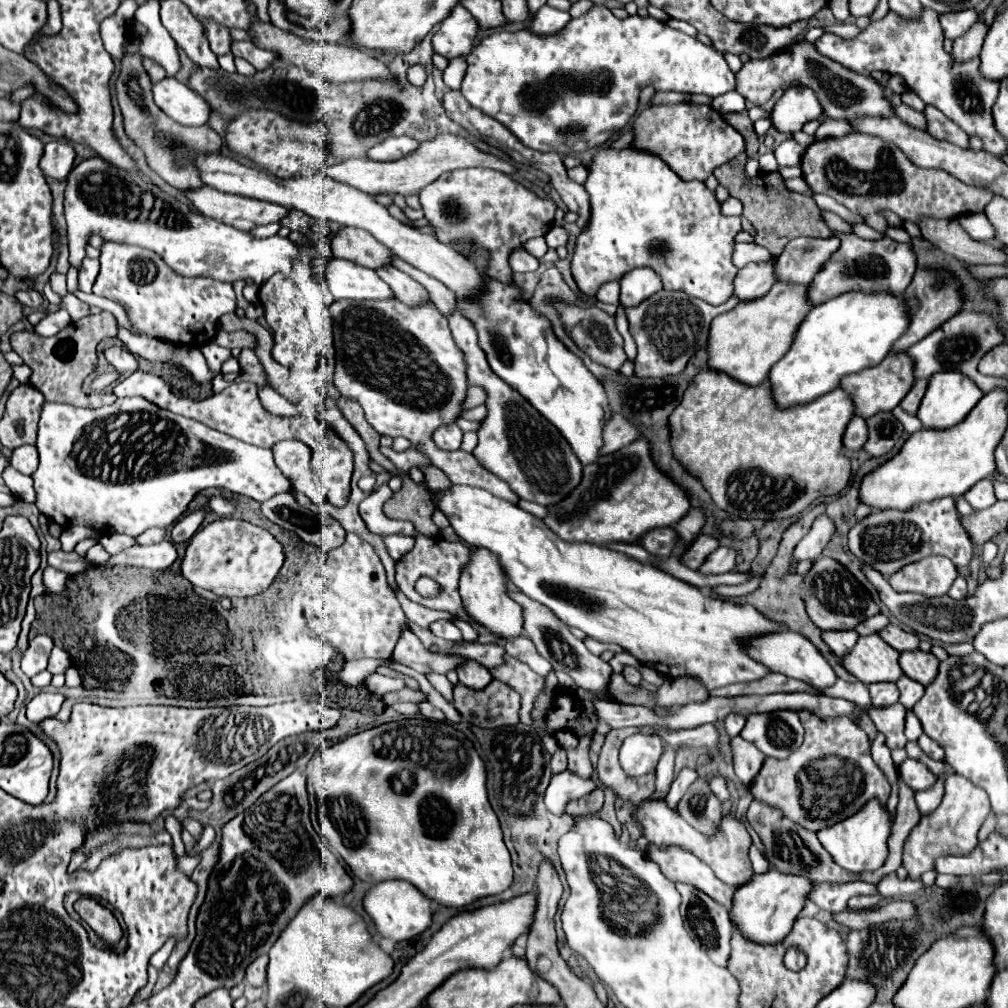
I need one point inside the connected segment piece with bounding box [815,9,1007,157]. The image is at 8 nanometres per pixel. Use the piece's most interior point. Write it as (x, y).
(913, 49)

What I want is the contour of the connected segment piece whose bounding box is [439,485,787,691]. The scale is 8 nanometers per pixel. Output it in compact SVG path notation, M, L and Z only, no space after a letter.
M451 485L439 493L439 509L467 545L481 545L499 555L511 583L515 583L527 597L549 607L561 621L565 621L565 625L577 627L601 643L619 645L663 677L691 677L707 691L713 691L729 683L763 679L763 675L769 673L765 665L749 655L749 641L787 627L785 623L765 617L753 605L735 605L713 595L703 595L699 587L689 585L655 565L643 565L625 553L589 543L567 543L549 531L549 527L535 515L487 493L485 489Z

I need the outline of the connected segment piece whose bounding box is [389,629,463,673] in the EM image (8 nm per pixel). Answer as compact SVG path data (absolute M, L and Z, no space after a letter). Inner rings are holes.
M409 629L403 631L389 659L401 665L407 665L419 673L429 673L429 671L447 673L449 669L455 669L463 661L457 655L439 655L439 653L427 651L423 643L415 637L415 633Z

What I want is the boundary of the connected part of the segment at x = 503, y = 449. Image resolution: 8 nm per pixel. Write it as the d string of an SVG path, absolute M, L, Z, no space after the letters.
M459 309L449 317L449 327L453 333L453 339L457 347L463 351L465 363L467 363L467 381L469 387L481 387L487 393L485 407L487 417L479 425L479 443L473 449L475 459L493 475L503 479L519 499L529 499L539 505L557 503L577 483L581 481L581 461L571 451L569 443L557 427L553 427L537 409L521 397L519 391L509 387L503 379L497 379L493 371L489 371L489 363L485 359L485 353L481 351L477 343L477 333L473 323L469 323Z

